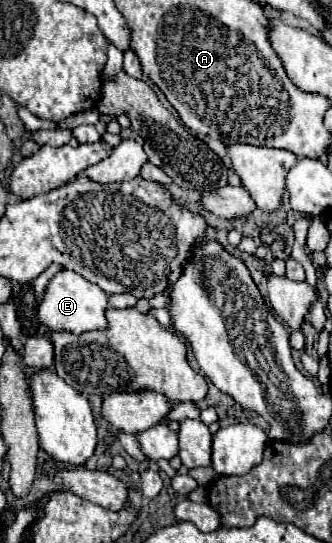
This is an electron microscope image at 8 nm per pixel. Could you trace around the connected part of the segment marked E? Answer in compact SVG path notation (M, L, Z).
M60 270L48 282L44 298L38 304L38 320L50 330L68 330L74 334L82 334L88 330L106 330L108 328L104 316L106 308L108 308L108 296L100 286L84 280L84 276L80 276L78 272Z

